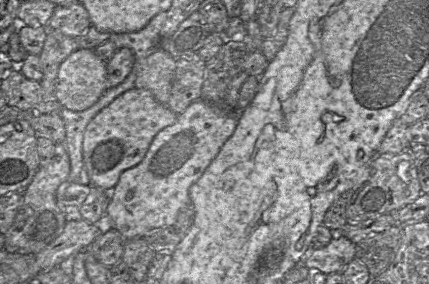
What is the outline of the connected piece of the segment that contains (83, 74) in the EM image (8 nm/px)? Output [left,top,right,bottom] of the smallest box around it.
[55,48,107,111]

